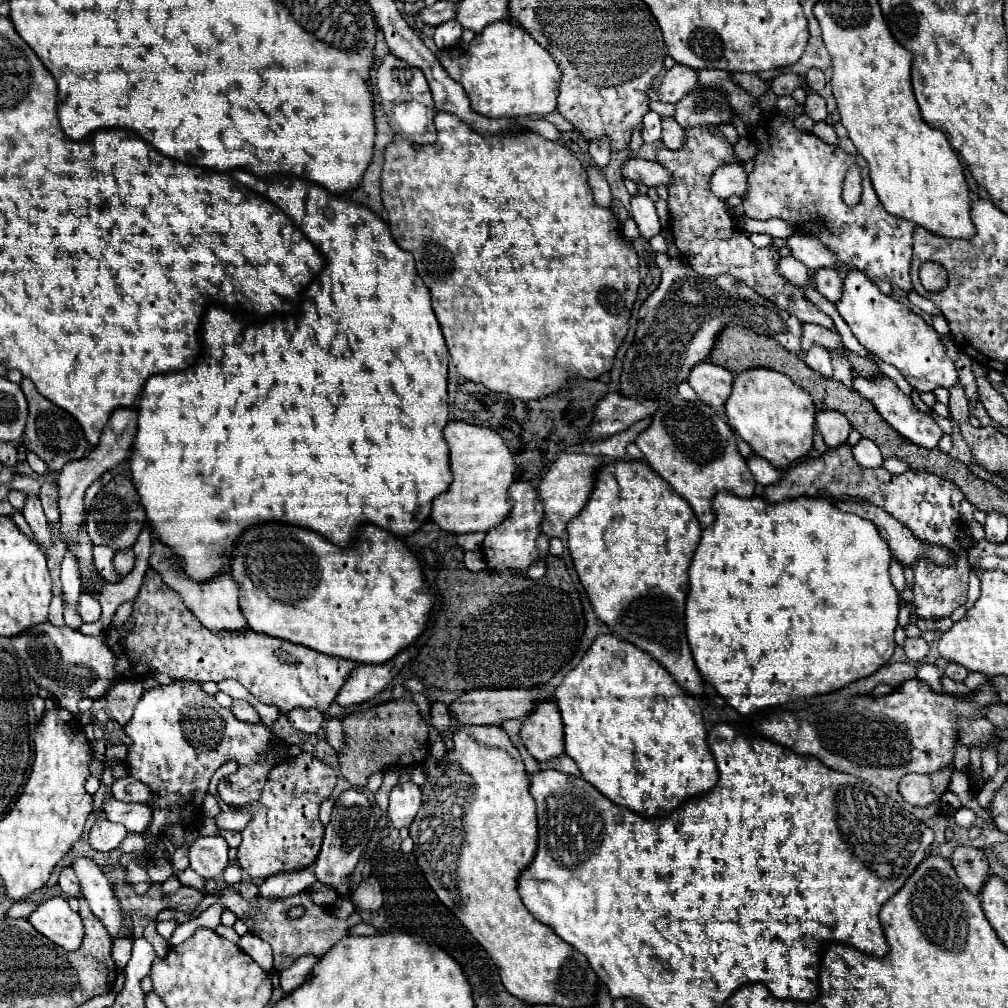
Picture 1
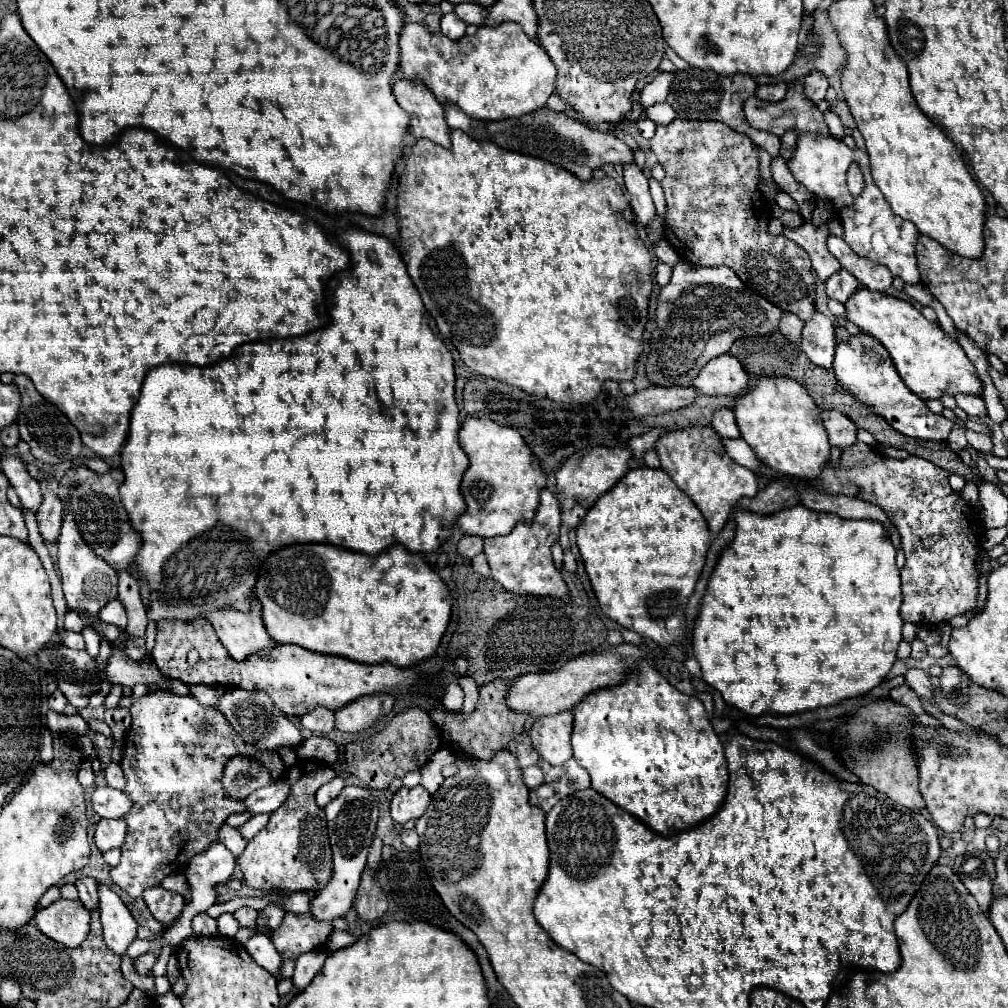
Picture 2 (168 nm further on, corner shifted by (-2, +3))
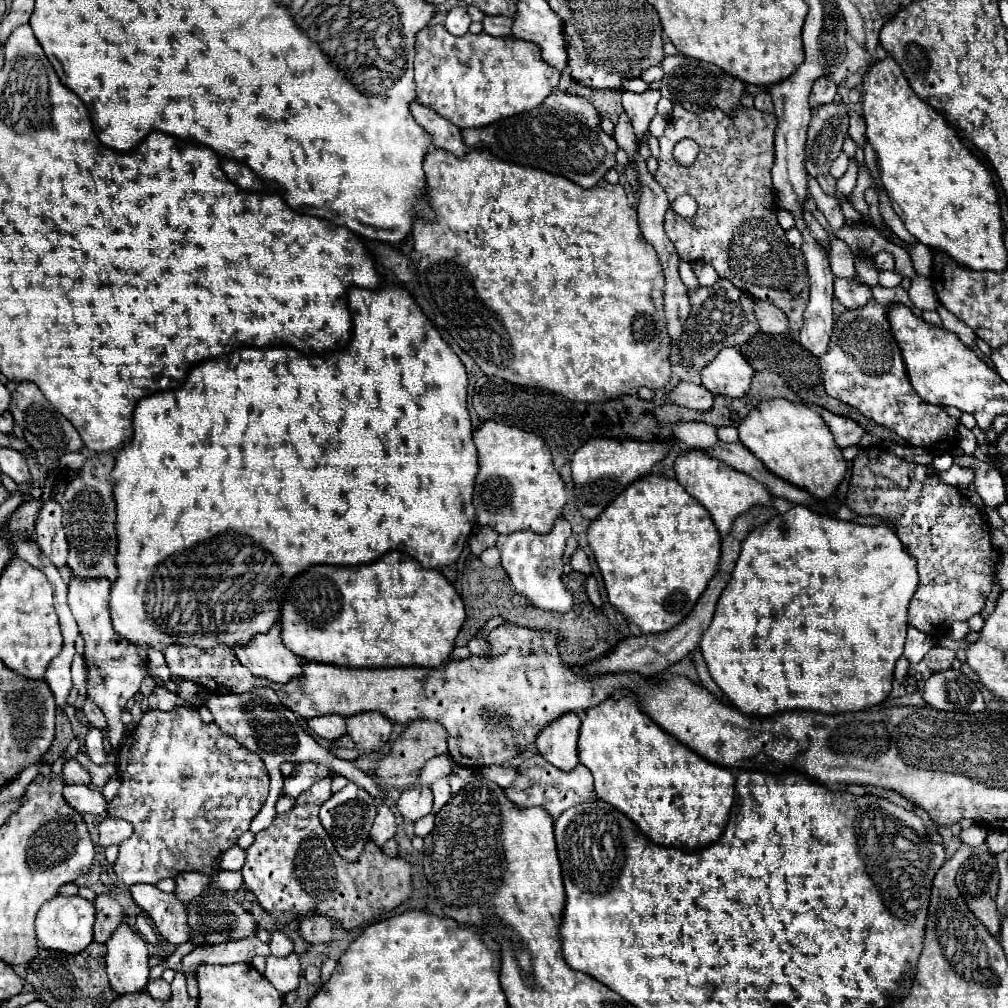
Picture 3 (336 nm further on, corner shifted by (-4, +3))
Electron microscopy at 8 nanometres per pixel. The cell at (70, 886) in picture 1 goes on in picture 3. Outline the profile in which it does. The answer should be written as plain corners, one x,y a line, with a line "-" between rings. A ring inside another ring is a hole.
107,894
95,896
93,904
97,910
95,926
93,926
95,928
95,940
105,942
113,934
113,930
119,926
121,918
123,918
123,908
115,898
111,898

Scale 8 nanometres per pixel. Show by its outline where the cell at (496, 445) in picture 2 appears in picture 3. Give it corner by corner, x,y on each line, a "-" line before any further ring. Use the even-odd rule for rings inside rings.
485,420
483,426
473,430
473,442
479,454
479,474
473,492
477,526
491,526
497,534
513,534
519,530
547,534
563,514
567,496
543,438
501,422

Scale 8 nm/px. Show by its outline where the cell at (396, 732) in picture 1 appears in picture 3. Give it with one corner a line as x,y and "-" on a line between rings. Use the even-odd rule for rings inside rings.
415,720
407,724
401,736
393,742
389,754
381,758
381,774
375,776
379,776
385,784
393,788
409,788
417,780
417,774
423,768
423,764
439,754
447,754
447,730
439,722

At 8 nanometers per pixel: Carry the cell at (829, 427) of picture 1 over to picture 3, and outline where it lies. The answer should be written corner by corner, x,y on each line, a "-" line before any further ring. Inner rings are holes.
823,410
821,416
827,422
831,434
835,436
835,442
837,442
839,448
847,448
847,446
857,446
859,444
861,436
863,436
863,428
857,422
853,422
849,418
843,418
843,416
837,416
837,414
829,412
829,410

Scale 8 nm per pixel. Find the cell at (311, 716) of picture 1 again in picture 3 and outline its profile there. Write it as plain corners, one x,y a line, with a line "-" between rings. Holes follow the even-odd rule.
325,714
307,720
307,726
325,740
337,740
345,734
345,718
339,714

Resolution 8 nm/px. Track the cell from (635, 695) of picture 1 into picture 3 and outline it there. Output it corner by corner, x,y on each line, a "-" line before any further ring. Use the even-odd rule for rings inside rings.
635,694
623,696
619,700
613,700
609,696
601,704
585,712
579,730
579,760
591,770
595,778
597,796
631,818
655,844
673,846
687,852
697,850
715,842
729,820
729,812
735,800
733,772
729,768
719,768
709,760
703,760
703,756
695,754
695,750
675,740
675,736
665,732
651,720
651,716
641,710

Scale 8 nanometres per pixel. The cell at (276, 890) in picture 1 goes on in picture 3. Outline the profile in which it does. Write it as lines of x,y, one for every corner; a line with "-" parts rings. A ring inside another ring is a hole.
271,930
271,940
269,940
269,948
271,948
271,954
275,956
287,956
293,952
293,942
287,938
285,932
281,930

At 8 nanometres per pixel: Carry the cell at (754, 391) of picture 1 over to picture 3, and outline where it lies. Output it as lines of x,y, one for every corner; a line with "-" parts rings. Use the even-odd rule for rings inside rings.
787,398
765,400
743,420
743,424
737,426
737,430
739,442
747,446
773,474
809,490
817,500
831,498
847,472
847,462
827,424
807,404
791,402

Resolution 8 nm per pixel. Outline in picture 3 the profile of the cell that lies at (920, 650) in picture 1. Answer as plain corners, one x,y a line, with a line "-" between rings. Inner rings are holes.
933,646
933,648
925,654
923,662
927,664
929,670
939,672
939,670
951,668
953,658
955,658
955,652
953,652
953,650
949,650
949,648
941,648
941,646

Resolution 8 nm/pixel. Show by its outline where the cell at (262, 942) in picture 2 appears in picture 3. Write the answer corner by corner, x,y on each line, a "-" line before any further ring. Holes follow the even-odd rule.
291,952
291,956
273,956
269,954
265,964
265,978
281,992
287,994
291,990
297,990
299,984
299,958
295,952

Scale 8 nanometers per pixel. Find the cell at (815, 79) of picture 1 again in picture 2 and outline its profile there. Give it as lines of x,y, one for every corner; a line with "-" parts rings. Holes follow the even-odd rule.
811,72
805,76
803,80
803,88
805,88
805,96
811,100
811,102
819,102
825,98
825,92
829,88
829,82
827,82
827,76
823,72

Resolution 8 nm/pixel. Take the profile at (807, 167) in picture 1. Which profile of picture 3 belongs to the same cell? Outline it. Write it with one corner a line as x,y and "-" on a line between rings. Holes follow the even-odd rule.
915,274
915,278
911,280
909,298
921,310
935,310
939,306
937,298
933,300
933,286
931,286
929,278
921,276
921,274

